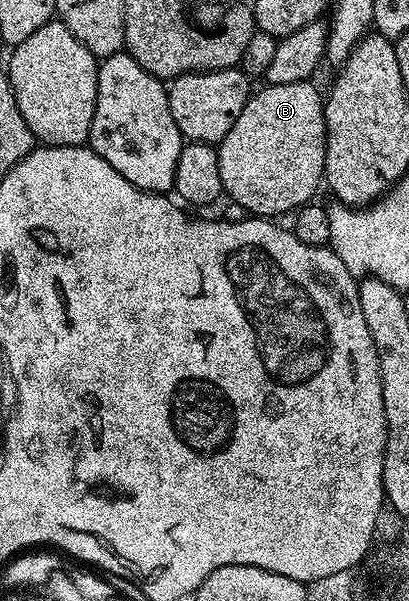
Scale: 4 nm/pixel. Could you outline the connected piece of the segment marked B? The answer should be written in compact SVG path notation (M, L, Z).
M303 81L301 83L293 83L292 85L276 85L271 83L263 86L263 91L255 90L251 94L250 100L244 105L244 109L240 109L240 117L236 117L236 125L232 125L232 129L228 129L228 133L223 137L221 143L217 144L216 150L218 160L220 161L220 181L222 182L222 190L238 207L243 207L243 212L249 213L254 217L278 217L274 215L282 215L293 213L299 207L305 207L307 203L315 198L314 195L324 183L326 173L326 113L324 110L324 99L318 91L313 87L313 82Z

